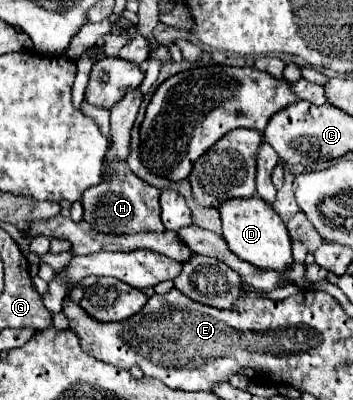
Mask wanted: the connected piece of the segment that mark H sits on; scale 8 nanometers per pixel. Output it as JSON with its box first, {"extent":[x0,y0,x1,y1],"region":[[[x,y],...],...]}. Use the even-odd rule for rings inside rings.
{"extent":[82,160,164,234],"region":[[[104,160],[104,176],[98,186],[92,186],[82,196],[84,220],[104,234],[136,234],[136,232],[164,232],[160,220],[160,192],[134,176],[126,162]]]}

